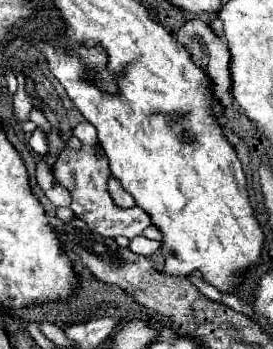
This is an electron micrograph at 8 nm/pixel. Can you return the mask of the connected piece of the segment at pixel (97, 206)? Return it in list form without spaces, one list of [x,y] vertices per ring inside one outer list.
[[[90,122],[78,124],[74,128],[74,136],[82,142],[80,150],[72,150],[72,148],[64,148],[60,152],[60,158],[56,160],[56,164],[52,166],[54,170],[54,178],[72,194],[72,204],[70,208],[74,210],[74,214],[84,220],[88,224],[88,228],[92,232],[98,232],[106,238],[116,238],[116,236],[126,236],[126,238],[136,238],[142,234],[144,228],[150,226],[150,216],[144,210],[124,210],[118,208],[108,190],[106,190],[106,182],[110,178],[110,168],[108,168],[108,160],[106,156],[100,154],[100,142],[96,138],[96,130],[92,130]]]

